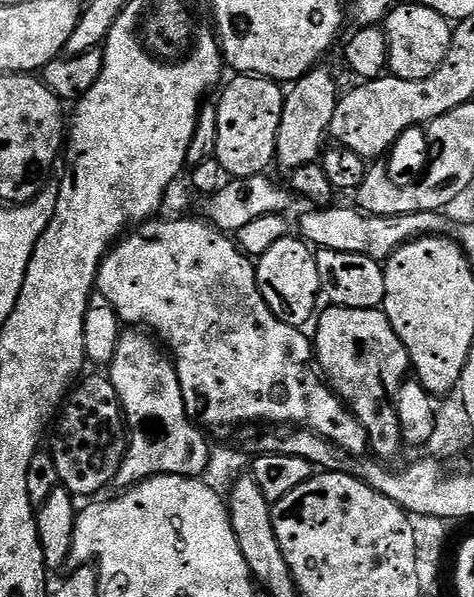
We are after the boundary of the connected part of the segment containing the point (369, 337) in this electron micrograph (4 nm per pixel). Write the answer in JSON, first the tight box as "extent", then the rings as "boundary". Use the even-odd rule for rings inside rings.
{"extent":[314,305,410,460],"boundary":[[[333,305],[327,309],[314,322],[315,361],[328,385],[360,421],[362,428],[366,428],[371,453],[392,460],[396,449],[402,446],[396,419],[396,393],[410,374],[406,348],[402,340],[398,340],[383,309],[359,310]]]}

